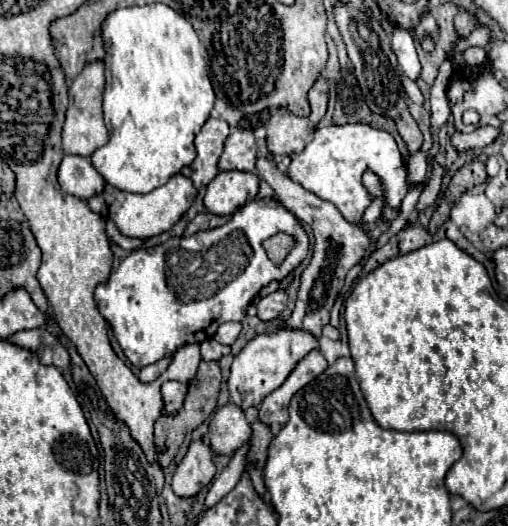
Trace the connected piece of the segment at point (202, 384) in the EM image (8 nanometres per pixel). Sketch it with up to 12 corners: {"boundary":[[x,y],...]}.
{"boundary":[[202,361],[182,411],[156,421],[156,459],[168,467],[186,433],[216,409],[220,367]]}

